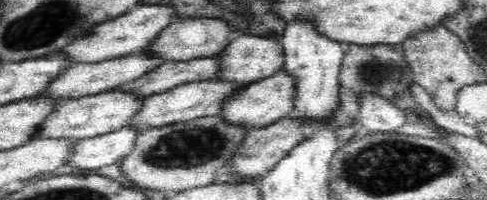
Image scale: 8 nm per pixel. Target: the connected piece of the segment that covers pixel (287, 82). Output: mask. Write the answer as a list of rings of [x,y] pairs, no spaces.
[[[281,71],[270,77],[251,82],[248,86],[235,91],[231,96],[222,101],[219,108],[219,121],[226,125],[242,126],[242,129],[262,128],[277,120],[292,115],[294,109],[294,80],[288,74]]]

